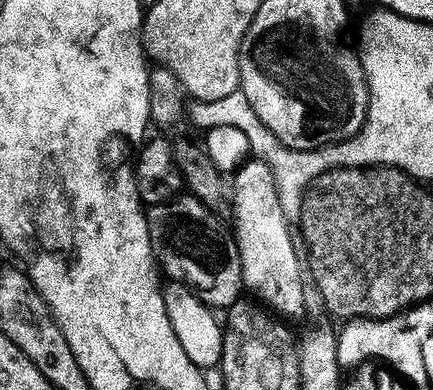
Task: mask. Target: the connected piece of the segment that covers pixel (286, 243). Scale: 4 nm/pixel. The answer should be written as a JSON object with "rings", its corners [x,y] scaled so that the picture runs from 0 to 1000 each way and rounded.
{"rings":[[[598,405],[580,410],[566,413],[545,446],[552,472],[547,518],[552,518],[550,564],[540,569],[540,597],[557,656],[561,736],[570,746],[577,744],[584,762],[596,759],[591,764],[630,803],[649,813],[684,810],[700,795],[707,769],[697,723],[702,697],[677,633],[674,610],[679,600],[654,528],[649,479],[633,433],[617,415]]]}

